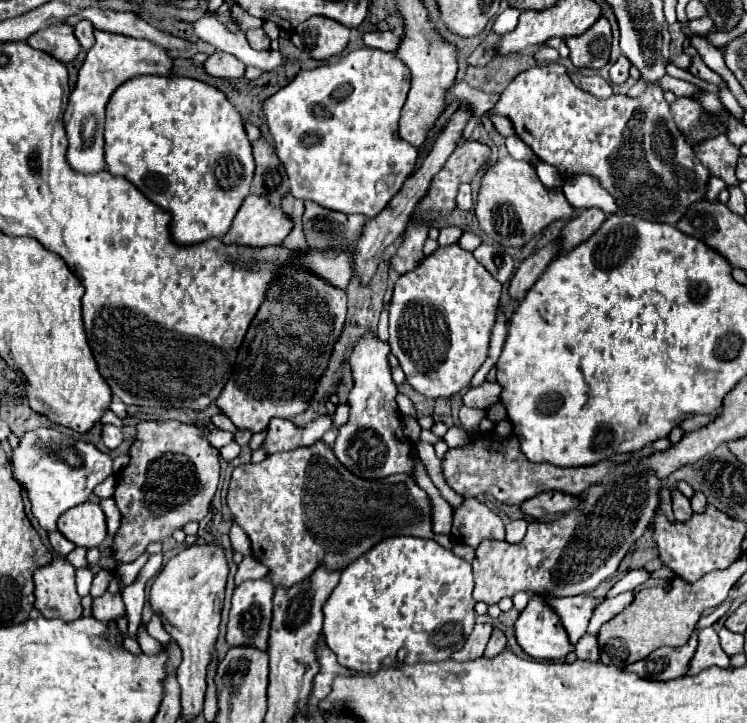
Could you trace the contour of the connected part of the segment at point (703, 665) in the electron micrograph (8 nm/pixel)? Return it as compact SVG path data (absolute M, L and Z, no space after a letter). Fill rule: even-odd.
M705 627L705 629L699 629L697 637L699 637L699 647L697 647L697 653L695 653L695 657L689 665L687 675L697 675L697 673L701 673L709 667L727 669L729 667L729 657L723 653L723 649L719 645L717 631L713 627Z

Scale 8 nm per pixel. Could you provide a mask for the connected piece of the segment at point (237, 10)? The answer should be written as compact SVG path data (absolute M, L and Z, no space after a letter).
M234 4L231 8L231 16L238 28L242 31L246 31L250 28L260 28L264 23L263 20L249 15L237 4Z

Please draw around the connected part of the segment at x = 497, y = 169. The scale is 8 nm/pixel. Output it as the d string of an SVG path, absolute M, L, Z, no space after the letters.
M511 155L493 161L481 179L475 215L481 229L499 245L521 249L527 241L531 241L541 229L557 219L569 219L573 209L569 207L565 195L559 191L547 191L539 177L535 175L535 167L525 161L515 161Z

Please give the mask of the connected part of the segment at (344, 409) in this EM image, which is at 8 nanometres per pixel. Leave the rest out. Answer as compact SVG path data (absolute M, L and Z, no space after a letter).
M347 402L339 405L332 415L335 428L339 428L341 425L345 424L349 417L350 407Z

